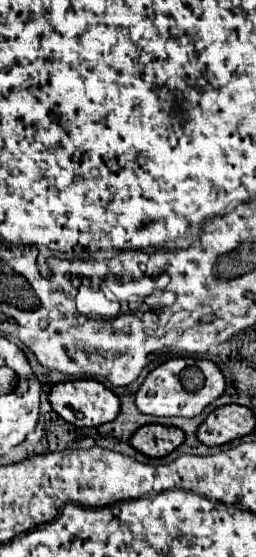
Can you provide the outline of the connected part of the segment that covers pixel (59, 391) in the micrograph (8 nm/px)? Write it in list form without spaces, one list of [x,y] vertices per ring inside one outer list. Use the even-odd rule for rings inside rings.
[[[98,380],[56,384],[50,392],[52,408],[74,426],[100,426],[120,414],[120,400]]]

